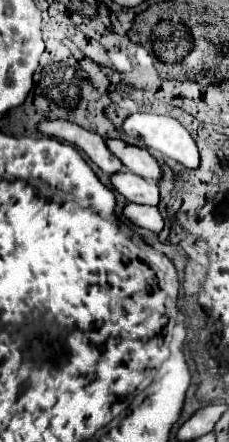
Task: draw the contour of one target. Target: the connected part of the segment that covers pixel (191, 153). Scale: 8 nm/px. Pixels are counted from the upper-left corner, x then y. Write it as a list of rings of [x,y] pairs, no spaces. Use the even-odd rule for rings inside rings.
[[[132,114],[124,120],[124,132],[128,136],[142,138],[148,148],[162,152],[166,158],[172,158],[186,168],[200,166],[200,154],[192,136],[178,120],[170,116]]]

